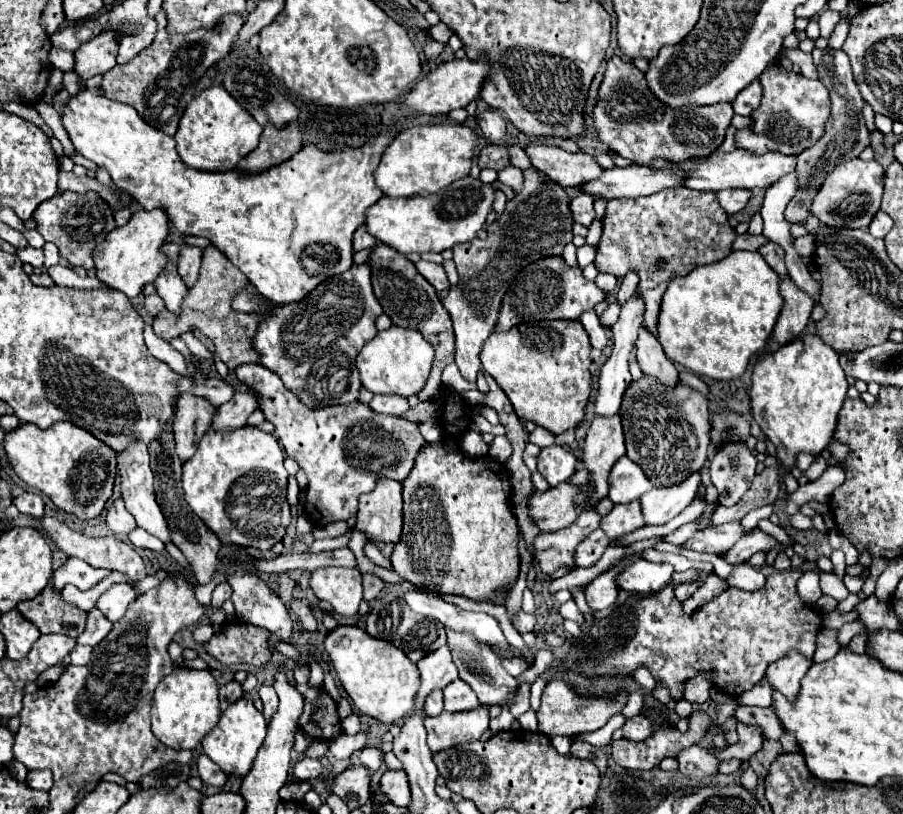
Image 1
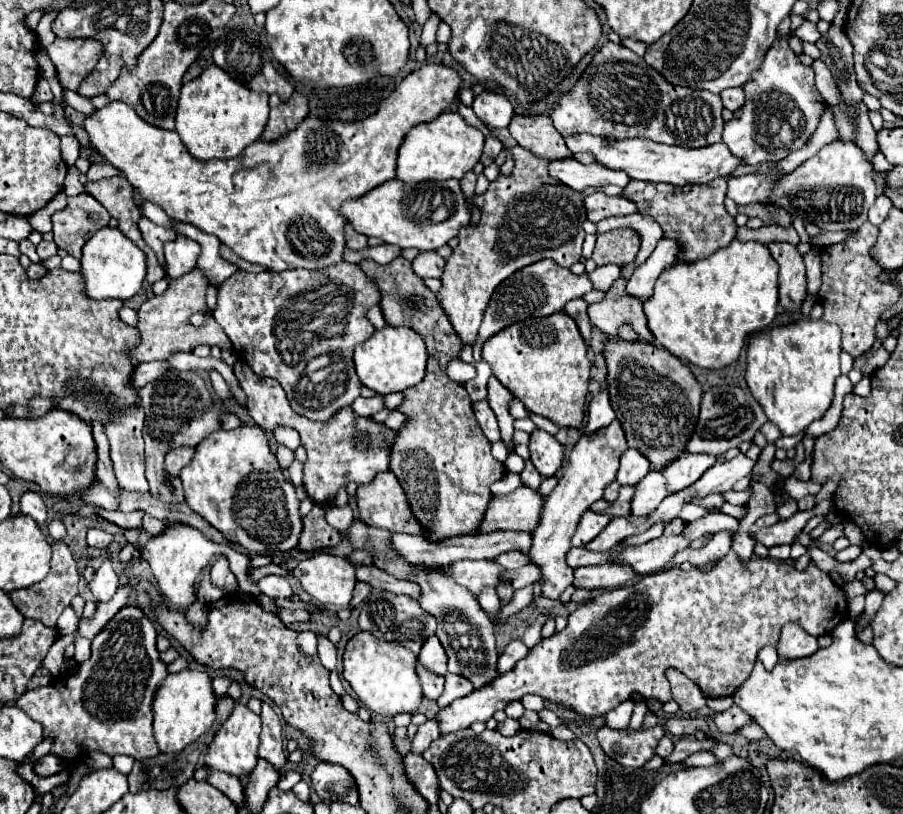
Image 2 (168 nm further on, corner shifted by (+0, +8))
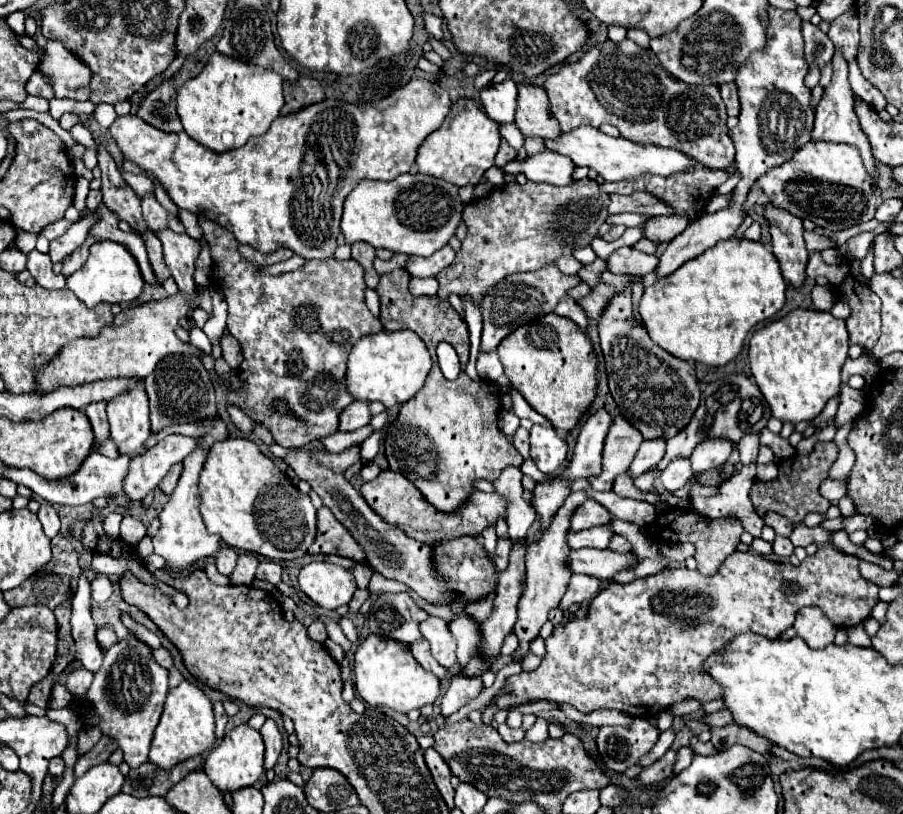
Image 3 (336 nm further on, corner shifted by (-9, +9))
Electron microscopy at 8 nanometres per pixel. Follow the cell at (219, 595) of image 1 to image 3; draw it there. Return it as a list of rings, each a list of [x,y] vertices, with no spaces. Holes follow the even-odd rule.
[[[222,546],[222,550],[220,550],[218,556],[216,556],[216,568],[218,568],[224,576],[230,576],[232,570],[236,568],[236,562],[238,562],[236,550],[230,548],[230,546]]]

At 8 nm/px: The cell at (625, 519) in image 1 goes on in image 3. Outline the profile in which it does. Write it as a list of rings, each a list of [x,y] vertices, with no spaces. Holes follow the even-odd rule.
[[[688,458],[674,460],[674,462],[660,474],[660,482],[662,482],[662,486],[664,486],[668,492],[680,490],[690,478],[692,478],[692,468],[690,468],[690,460],[688,460]]]

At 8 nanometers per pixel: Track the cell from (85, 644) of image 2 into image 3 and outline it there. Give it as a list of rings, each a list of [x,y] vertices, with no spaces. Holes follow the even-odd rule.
[[[86,574],[80,576],[80,584],[76,596],[72,600],[72,638],[76,642],[76,660],[96,672],[102,664],[102,648],[96,640],[96,624],[92,620],[92,604],[90,604],[90,582]]]

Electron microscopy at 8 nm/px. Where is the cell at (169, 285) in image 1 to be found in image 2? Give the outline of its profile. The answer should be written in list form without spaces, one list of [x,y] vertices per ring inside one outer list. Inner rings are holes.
[[[145,217],[139,219],[139,231],[143,233],[145,243],[157,253],[159,263],[165,265],[165,263],[163,263],[163,245],[165,245],[167,241],[171,241],[171,239],[175,237],[175,233],[173,233],[171,229],[165,229],[165,227],[161,227],[161,225],[145,219]]]

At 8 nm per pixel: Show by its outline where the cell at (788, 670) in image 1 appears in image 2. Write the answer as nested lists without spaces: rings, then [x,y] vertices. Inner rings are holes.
[[[787,623],[781,629],[781,639],[779,639],[779,657],[785,659],[799,659],[799,657],[809,657],[819,649],[817,639],[811,637],[807,631],[801,629],[797,623]]]

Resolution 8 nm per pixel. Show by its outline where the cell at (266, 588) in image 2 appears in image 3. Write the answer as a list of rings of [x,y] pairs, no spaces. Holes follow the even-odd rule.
[[[262,560],[258,566],[258,572],[256,572],[256,578],[266,580],[276,586],[282,580],[282,566],[274,560]]]

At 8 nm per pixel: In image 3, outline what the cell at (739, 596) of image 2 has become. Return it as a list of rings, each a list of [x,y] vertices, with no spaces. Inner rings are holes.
[[[830,544],[818,548],[818,552],[808,556],[800,566],[772,562],[752,552],[734,552],[712,578],[700,576],[700,572],[688,568],[664,568],[658,574],[638,578],[630,584],[610,584],[590,602],[584,618],[554,626],[552,636],[546,640],[546,654],[540,666],[532,672],[508,676],[502,690],[486,708],[494,706],[496,710],[510,710],[532,700],[550,700],[556,704],[568,702],[580,712],[616,708],[630,716],[654,718],[684,698],[702,702],[722,698],[724,688],[720,688],[720,682],[704,670],[704,664],[736,636],[754,632],[768,640],[776,640],[794,624],[798,610],[804,606],[818,606],[836,628],[850,628],[864,622],[876,602],[878,586],[860,576],[858,558],[848,556]],[[690,602],[702,602],[702,612],[678,612],[678,606],[680,610],[692,610],[688,606]]]

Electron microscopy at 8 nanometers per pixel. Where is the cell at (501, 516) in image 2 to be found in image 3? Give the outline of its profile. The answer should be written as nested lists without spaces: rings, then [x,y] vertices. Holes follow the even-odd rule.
[[[382,470],[378,478],[364,482],[360,492],[364,500],[368,502],[368,506],[380,518],[384,518],[388,524],[404,530],[408,536],[422,540],[426,544],[434,544],[440,540],[452,540],[460,536],[480,536],[482,530],[486,530],[488,526],[496,526],[498,518],[500,516],[506,518],[506,512],[508,512],[508,500],[504,496],[496,492],[484,494],[476,490],[476,494],[472,494],[472,500],[468,500],[468,504],[464,504],[460,512],[442,514],[436,508],[432,508],[432,504],[428,504],[424,496],[420,496],[420,490],[410,480],[406,480],[400,472],[394,472],[394,470]]]

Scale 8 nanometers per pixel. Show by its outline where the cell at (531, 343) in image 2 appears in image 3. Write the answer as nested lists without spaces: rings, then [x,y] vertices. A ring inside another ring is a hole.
[[[546,314],[540,324],[524,324],[498,344],[504,374],[526,402],[546,416],[554,428],[572,430],[596,396],[596,354],[590,338],[570,320]]]

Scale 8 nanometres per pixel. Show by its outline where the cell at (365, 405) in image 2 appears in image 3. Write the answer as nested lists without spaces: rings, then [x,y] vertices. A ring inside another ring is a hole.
[[[354,402],[350,404],[342,414],[340,414],[340,428],[342,432],[352,432],[352,430],[358,430],[362,426],[366,426],[370,422],[372,414],[370,414],[370,408],[366,402]]]

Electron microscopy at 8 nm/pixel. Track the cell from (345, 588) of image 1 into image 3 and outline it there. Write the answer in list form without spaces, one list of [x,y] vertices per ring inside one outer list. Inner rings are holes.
[[[314,560],[306,564],[300,570],[298,584],[308,598],[312,598],[320,608],[328,610],[348,604],[356,592],[356,580],[352,572],[326,560]]]

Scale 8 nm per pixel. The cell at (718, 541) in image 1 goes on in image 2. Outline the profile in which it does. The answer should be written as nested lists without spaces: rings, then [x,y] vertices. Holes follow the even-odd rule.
[[[661,535],[641,547],[625,547],[611,559],[611,563],[631,565],[631,569],[635,569],[635,573],[649,575],[649,573],[671,567],[673,555],[677,551],[685,549],[687,545],[689,545],[689,541],[681,535],[673,535],[673,537]]]

